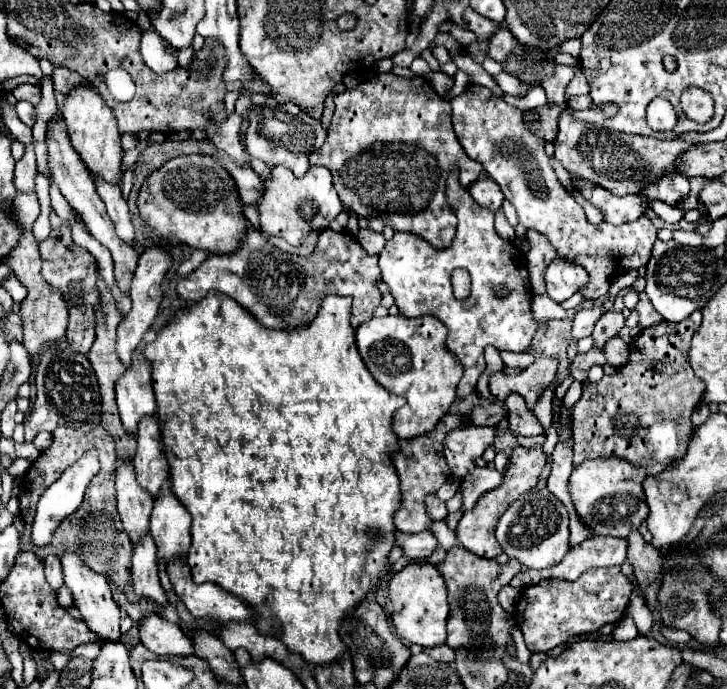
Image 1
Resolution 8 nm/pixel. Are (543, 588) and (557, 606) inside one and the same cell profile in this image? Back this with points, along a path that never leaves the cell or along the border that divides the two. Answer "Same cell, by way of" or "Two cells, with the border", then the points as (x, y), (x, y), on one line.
Same cell, by way of (544, 604)

